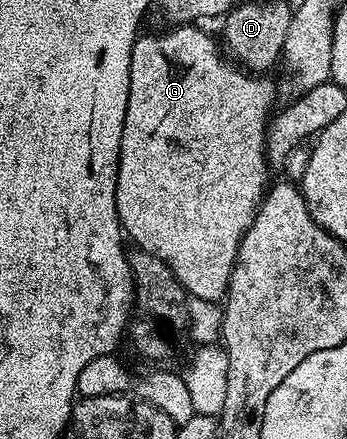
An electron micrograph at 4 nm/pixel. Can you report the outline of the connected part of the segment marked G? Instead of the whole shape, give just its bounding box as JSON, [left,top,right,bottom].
[116,24,275,302]

